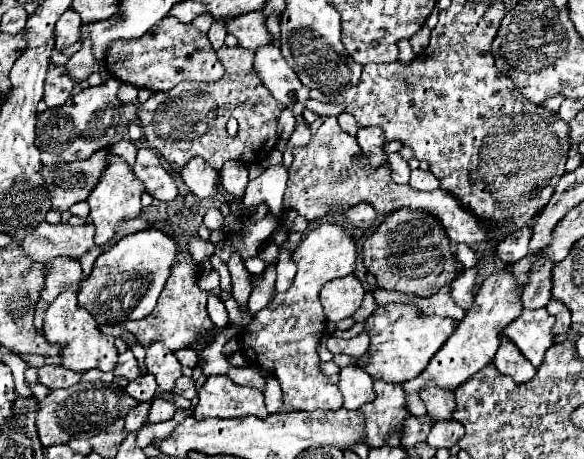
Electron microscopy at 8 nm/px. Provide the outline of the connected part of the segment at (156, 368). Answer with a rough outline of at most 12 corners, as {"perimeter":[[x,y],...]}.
{"perimeter":[[155,340],[145,348],[147,372],[159,390],[171,392],[181,378],[175,354]]}

